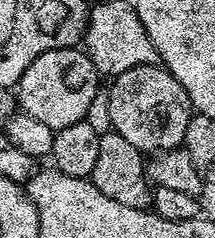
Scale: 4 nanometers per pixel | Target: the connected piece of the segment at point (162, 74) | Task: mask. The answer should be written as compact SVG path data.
M148 63L116 76L107 88L112 130L142 153L176 151L185 142L189 119L195 113L187 89L163 65Z

